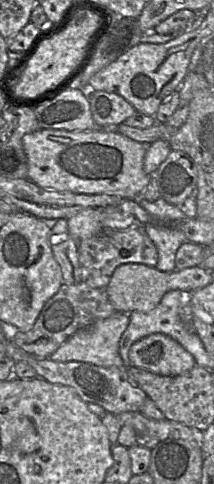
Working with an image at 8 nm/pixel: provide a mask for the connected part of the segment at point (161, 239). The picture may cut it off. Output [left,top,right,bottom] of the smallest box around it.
[145,223,187,273]

